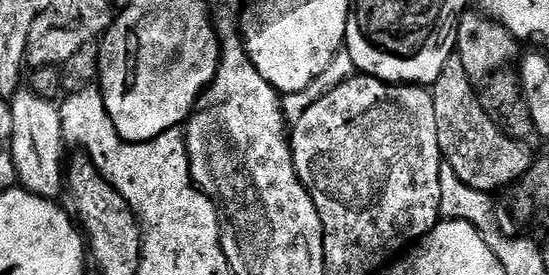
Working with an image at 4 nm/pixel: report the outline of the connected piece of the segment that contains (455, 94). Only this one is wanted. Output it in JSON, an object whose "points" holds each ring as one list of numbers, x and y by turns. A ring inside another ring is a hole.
{"points":[[452,55,433,86,433,114,437,116,437,142,446,167,452,168,473,191,495,194,498,188,514,185,533,168,533,155,526,143,507,137,482,109,476,85,469,78,461,58]]}

